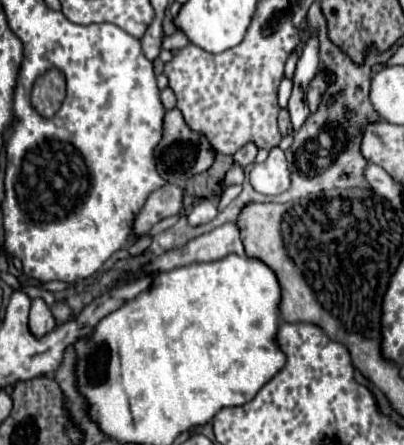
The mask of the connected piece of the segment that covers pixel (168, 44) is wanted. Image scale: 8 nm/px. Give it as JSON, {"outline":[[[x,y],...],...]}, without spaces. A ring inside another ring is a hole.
{"outline":[[[175,31],[175,33],[169,35],[169,37],[163,37],[163,43],[161,43],[163,49],[161,49],[161,53],[159,53],[159,59],[169,61],[171,55],[173,55],[177,49],[185,47],[185,45],[189,45],[189,41],[187,41],[185,33],[181,33],[181,31]]]}

